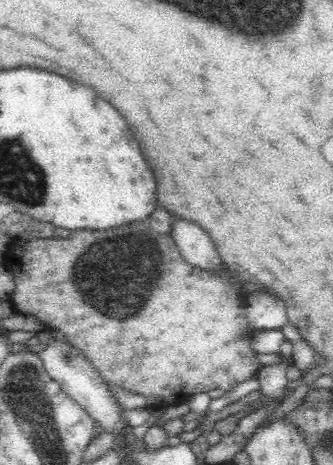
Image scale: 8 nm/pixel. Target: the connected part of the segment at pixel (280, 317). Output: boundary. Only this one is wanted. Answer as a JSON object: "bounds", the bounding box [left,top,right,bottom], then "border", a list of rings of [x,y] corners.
{"bounds":[244,290,288,330],"border":[[[251,290],[244,298],[246,318],[253,330],[281,330],[288,324],[284,304],[269,293]]]}

